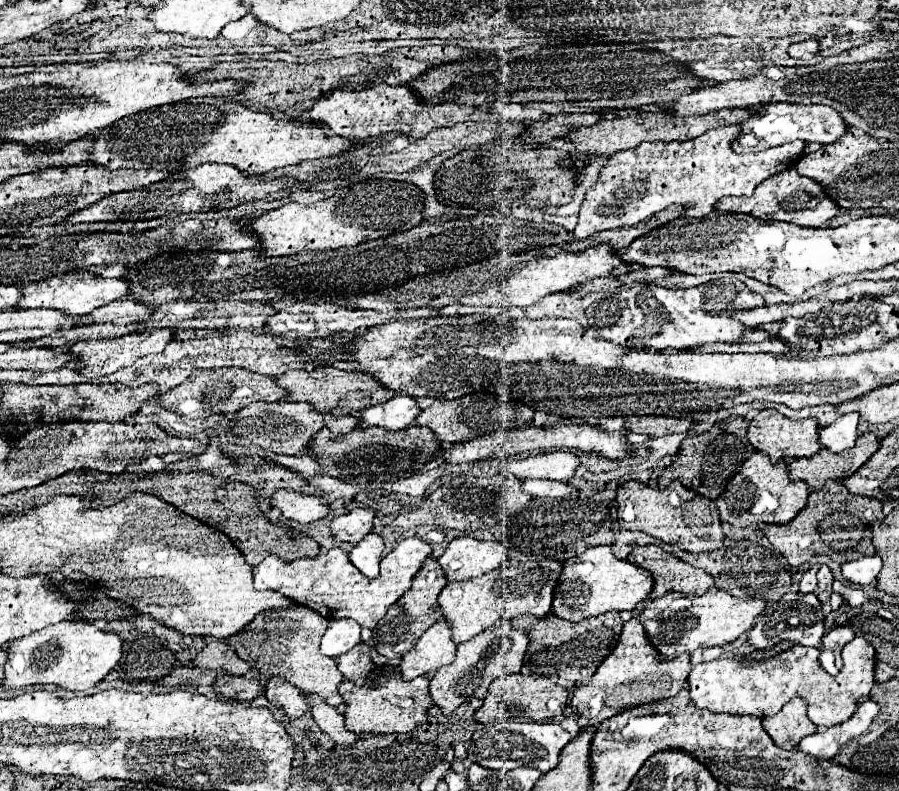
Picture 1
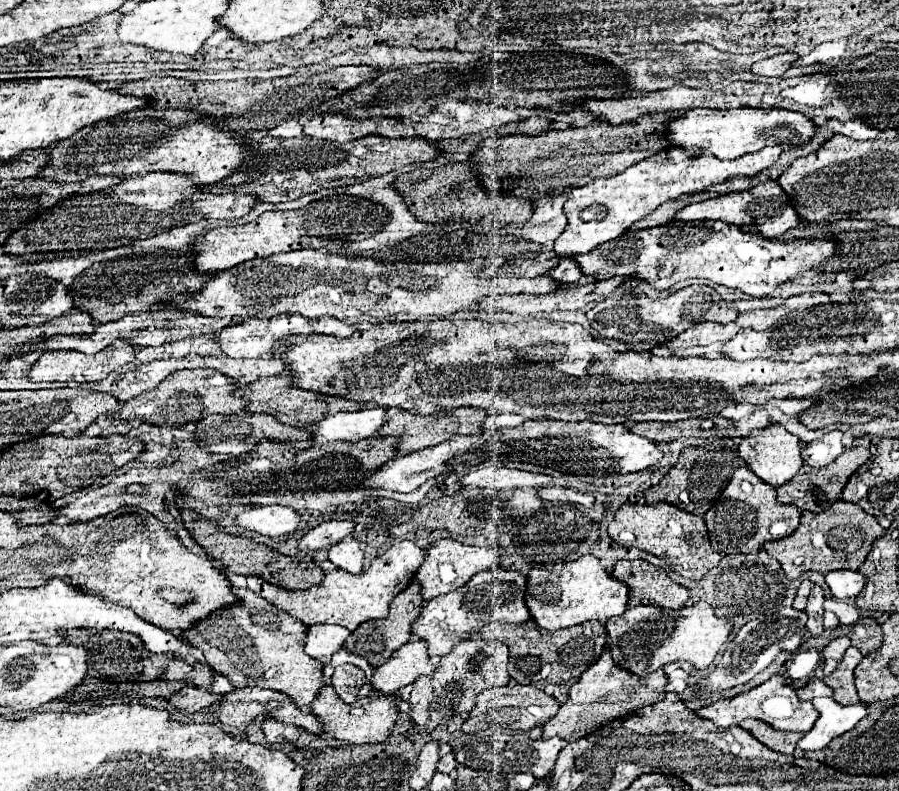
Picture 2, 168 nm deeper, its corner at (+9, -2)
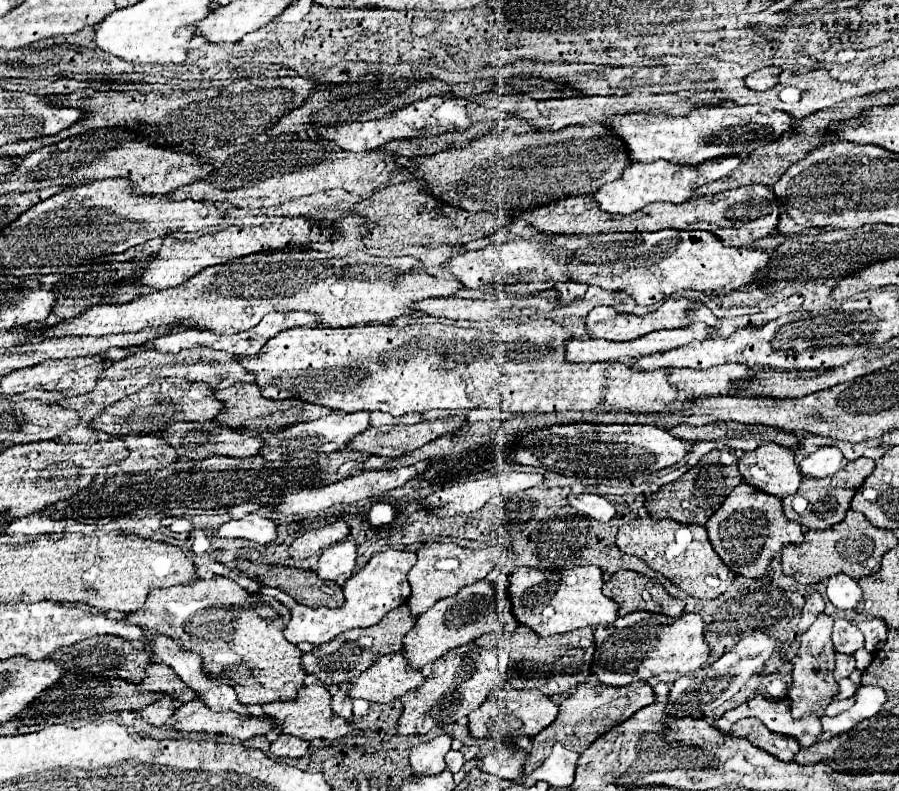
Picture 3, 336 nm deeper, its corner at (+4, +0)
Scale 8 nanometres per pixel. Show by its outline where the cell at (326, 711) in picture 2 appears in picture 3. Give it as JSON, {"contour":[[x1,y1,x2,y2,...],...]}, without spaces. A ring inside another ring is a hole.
{"contour":[[304,685,300,689,300,695,298,699,294,701,288,701,288,703,268,703,264,705,264,713,268,717,272,717,280,731,282,733,288,733,288,735,296,735,300,739,306,739,306,741,312,741,316,737,322,737,322,739,338,739,338,737,346,737,346,735,358,735,358,733,364,733,362,729,358,731,354,725,350,725,346,719,340,719,338,715,332,713,330,709,330,693,324,685]]}

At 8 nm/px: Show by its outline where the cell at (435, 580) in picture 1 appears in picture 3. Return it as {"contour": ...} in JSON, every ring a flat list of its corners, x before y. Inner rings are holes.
{"contour":[[400,605,396,607,396,611,390,611,388,615,384,615,384,619,368,629,352,629,346,631,344,635,338,635,336,639,332,639,330,643,314,649,312,653,304,653,302,655,302,663,304,669,310,671,310,675,316,675,322,683,332,685,332,683,344,683,344,681,352,681,356,677,360,677,366,669,370,669,378,657,400,651,402,649,402,639,404,635,414,627,416,619,410,613,408,605]]}

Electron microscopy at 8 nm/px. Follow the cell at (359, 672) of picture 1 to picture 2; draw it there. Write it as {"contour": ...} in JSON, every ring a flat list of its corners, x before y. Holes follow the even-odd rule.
{"contour":[[341,665,335,669,331,687,335,689,337,697,343,699,347,705,357,701,359,689,365,685,365,673,355,665]]}

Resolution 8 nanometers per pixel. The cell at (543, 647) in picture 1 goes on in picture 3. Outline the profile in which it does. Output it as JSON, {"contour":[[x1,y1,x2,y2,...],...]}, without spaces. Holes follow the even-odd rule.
{"contour":[[520,625,512,633,502,633,498,637,498,645,506,647,512,659,510,667,510,683,514,689,538,689,544,695,560,695,568,693,572,687,588,681,592,677,592,663,596,643,592,637,592,629,576,629,564,635,540,637,530,627]]}

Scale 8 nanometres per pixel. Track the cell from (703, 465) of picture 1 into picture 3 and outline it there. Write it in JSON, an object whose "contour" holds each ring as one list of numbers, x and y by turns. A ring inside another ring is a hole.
{"contour":[[698,463,698,465,690,467,680,479,672,481,672,483,660,487,656,493,652,493,646,499,646,509,648,509,650,517,654,517,654,519,670,517,680,523,704,525,710,519,710,515,720,509,720,505,724,503,728,493,740,483,742,483,742,477,740,477,740,469,736,463,732,463,732,465,722,465,722,463,702,465,702,463]]}

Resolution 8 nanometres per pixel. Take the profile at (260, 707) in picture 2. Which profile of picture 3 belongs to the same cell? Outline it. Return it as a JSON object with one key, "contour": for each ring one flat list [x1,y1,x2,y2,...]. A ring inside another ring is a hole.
{"contour":[[192,699,176,709,176,715,172,717,170,725,180,731,196,733,196,731,206,731,206,733,224,733,232,735,238,739,250,739,256,735,266,735,278,725,270,717,242,717,232,709,226,711,214,711,200,699]]}

